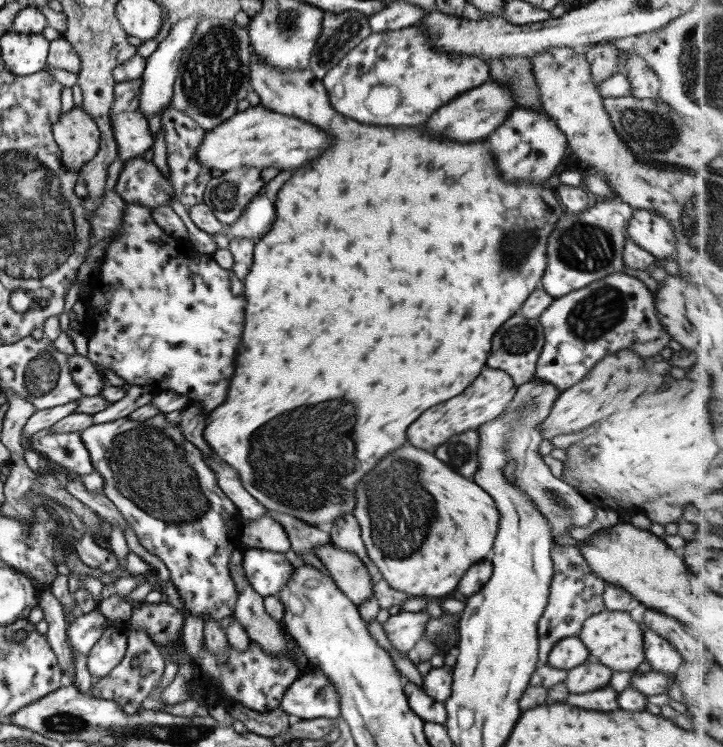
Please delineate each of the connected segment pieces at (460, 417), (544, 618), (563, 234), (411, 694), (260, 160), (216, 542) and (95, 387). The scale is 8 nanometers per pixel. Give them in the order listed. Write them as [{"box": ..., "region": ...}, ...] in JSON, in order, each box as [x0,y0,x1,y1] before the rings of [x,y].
[{"box":[407,368,516,450],"region":[[[483,368],[479,376],[469,384],[469,388],[465,388],[465,392],[461,392],[459,396],[453,396],[447,402],[437,404],[437,408],[429,408],[427,412],[423,412],[407,428],[407,440],[419,450],[435,448],[454,434],[476,429],[479,425],[502,413],[511,402],[515,390],[516,386],[506,372],[497,368]]]},{"box":[537,546,606,664],"region":[[[553,546],[550,550],[553,563],[553,577],[548,585],[547,604],[537,622],[538,638],[537,664],[547,664],[548,653],[563,638],[578,636],[583,621],[592,614],[604,609],[602,592],[606,584],[595,577],[589,570],[585,560],[581,558],[573,546]]]},{"box":[539,194,633,299],"region":[[[614,194],[611,198],[594,199],[584,211],[578,213],[563,212],[561,218],[557,219],[553,225],[547,239],[547,262],[540,278],[539,287],[553,299],[556,299],[611,273],[623,272],[623,243],[627,237],[626,226],[632,214],[633,209]]]},{"box":[403,680,446,724],"region":[[[404,680],[403,693],[405,693],[405,699],[409,703],[409,709],[415,712],[415,715],[419,716],[423,722],[431,721],[444,724],[446,714],[442,702],[433,700],[424,693],[424,690],[408,680]]]},{"box":[195,104,331,171],"region":[[[258,104],[247,107],[244,111],[237,111],[225,122],[205,131],[201,144],[197,146],[195,158],[208,170],[218,171],[233,170],[235,168],[255,166],[259,170],[273,168],[285,170],[285,168],[299,168],[305,164],[305,160],[313,160],[329,148],[331,136],[313,124],[301,119],[282,115],[267,110]]]},{"box":[81,413,245,621],"region":[[[155,413],[143,421],[122,417],[89,425],[81,431],[81,442],[88,452],[93,471],[103,480],[102,495],[111,500],[131,526],[139,545],[167,567],[169,581],[179,594],[183,608],[199,619],[219,621],[230,616],[237,600],[237,590],[227,564],[231,554],[241,547],[245,520],[217,486],[215,473],[207,467],[196,446],[181,435],[178,423],[167,422],[163,413]]]},{"box":[67,355,106,396],"region":[[[67,355],[67,366],[73,384],[79,388],[82,395],[93,396],[99,395],[103,386],[106,386],[106,380],[103,375],[86,356]]]}]

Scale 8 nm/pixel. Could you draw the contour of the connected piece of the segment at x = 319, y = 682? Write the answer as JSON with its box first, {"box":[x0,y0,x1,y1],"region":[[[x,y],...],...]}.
{"box":[278,670,340,721],"region":[[[321,670],[297,677],[283,692],[278,707],[293,721],[340,716],[337,690]]]}

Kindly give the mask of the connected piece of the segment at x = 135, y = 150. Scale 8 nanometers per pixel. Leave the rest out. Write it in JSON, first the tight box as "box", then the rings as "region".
{"box":[109,78,153,161],"region":[[[140,78],[117,82],[114,86],[109,116],[117,146],[117,158],[121,161],[143,155],[143,152],[149,150],[153,144],[147,120],[138,110],[139,85],[141,85]]]}

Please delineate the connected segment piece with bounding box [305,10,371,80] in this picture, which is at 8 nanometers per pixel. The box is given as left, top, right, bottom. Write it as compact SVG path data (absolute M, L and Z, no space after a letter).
M357 10L324 12L318 38L305 69L321 80L327 71L340 63L347 51L371 34L367 19Z

